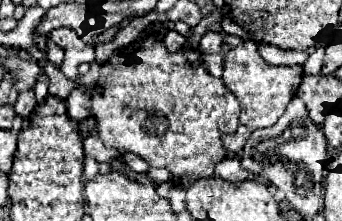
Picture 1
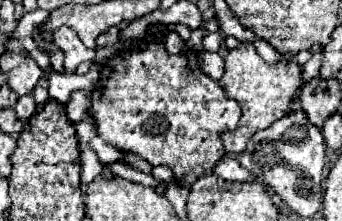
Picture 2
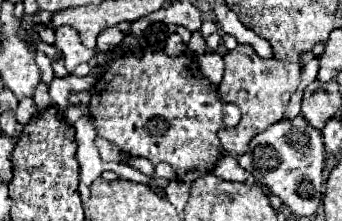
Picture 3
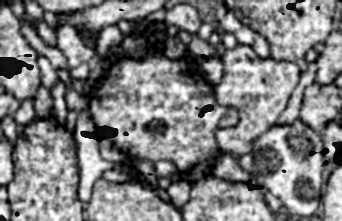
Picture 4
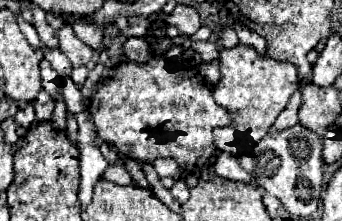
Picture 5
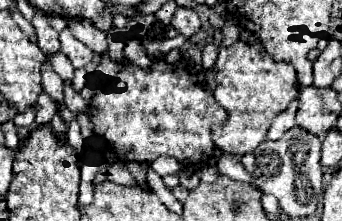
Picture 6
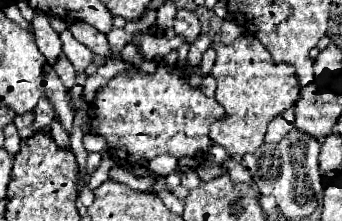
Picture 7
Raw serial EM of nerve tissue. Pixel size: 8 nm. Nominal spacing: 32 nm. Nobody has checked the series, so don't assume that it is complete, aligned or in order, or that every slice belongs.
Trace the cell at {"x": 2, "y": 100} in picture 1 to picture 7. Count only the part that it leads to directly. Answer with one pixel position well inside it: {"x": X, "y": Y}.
{"x": 4, "y": 116}

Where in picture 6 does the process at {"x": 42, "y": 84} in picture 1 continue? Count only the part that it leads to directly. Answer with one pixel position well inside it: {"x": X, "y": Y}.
{"x": 45, "y": 108}

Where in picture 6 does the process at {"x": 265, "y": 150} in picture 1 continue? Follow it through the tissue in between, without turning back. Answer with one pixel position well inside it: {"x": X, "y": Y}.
{"x": 290, "y": 169}

